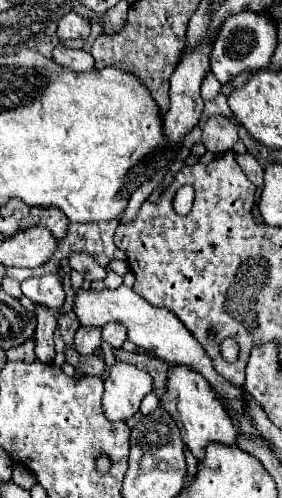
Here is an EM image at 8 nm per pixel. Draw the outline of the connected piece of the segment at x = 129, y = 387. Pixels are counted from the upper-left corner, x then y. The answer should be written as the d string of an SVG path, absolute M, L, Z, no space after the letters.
M117 361L105 379L103 413L109 421L131 419L147 393L153 391L151 375L135 365Z

